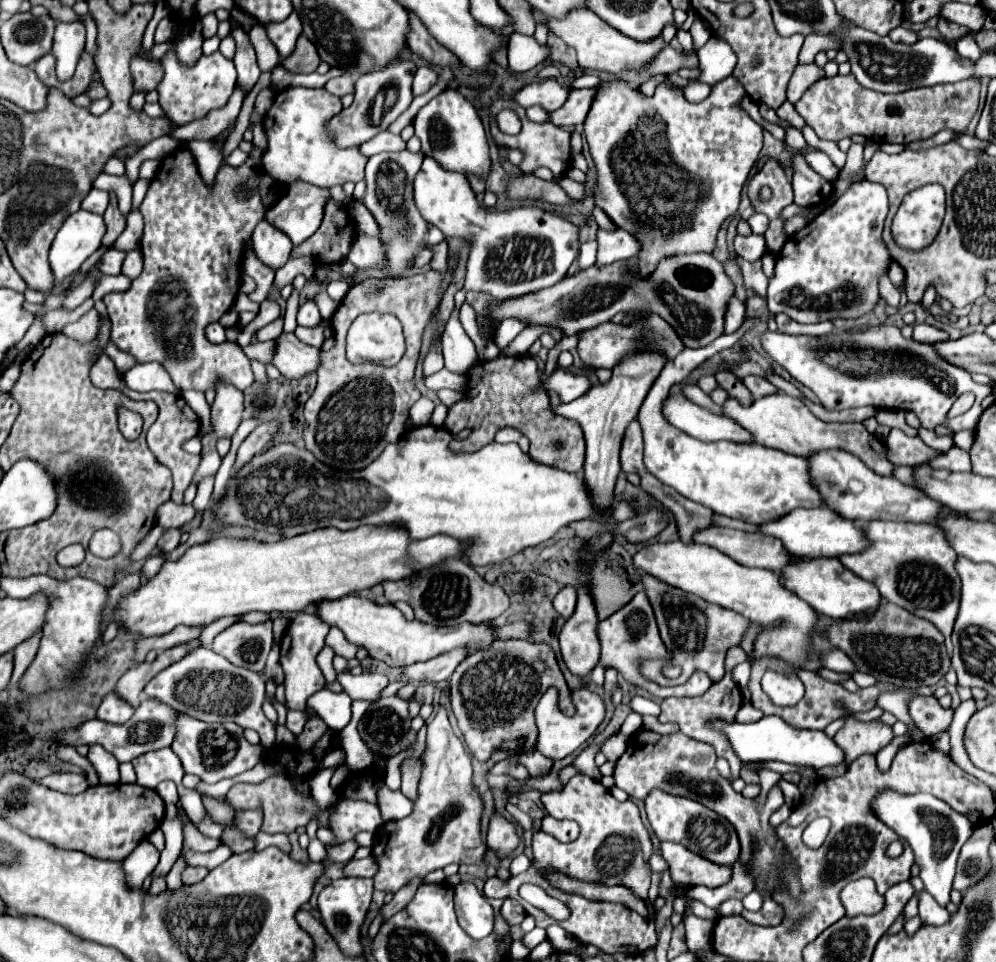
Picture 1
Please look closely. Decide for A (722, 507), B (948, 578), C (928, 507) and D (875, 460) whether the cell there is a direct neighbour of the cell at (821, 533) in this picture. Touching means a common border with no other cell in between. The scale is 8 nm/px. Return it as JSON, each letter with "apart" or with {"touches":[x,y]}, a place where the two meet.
{"A":{"touches":[790,511]},"B":{"touches":[861,548]},"C":{"touches":[842,515]},"D":"apart"}

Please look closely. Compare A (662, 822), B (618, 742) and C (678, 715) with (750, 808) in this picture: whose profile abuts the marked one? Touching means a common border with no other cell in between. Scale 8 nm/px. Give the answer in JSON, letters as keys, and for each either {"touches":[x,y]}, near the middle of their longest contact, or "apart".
{"A":{"touches":[707,807]},"B":{"touches":[624,751]},"C":{"touches":[701,741]}}

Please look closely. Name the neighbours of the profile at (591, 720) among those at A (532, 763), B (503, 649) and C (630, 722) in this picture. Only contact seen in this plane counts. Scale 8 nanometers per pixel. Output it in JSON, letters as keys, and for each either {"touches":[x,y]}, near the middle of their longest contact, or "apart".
{"A":{"touches":[543,755]},"B":{"touches":[534,716]},"C":"apart"}

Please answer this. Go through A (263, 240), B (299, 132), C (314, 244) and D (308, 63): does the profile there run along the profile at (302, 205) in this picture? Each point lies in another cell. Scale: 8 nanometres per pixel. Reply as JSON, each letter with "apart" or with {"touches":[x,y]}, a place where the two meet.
{"A":{"touches":[280,230]},"B":{"touches":[308,183]},"C":{"touches":[317,228]},"D":"apart"}

